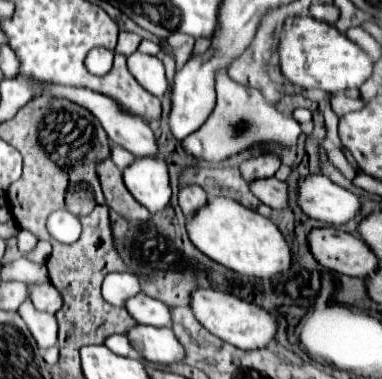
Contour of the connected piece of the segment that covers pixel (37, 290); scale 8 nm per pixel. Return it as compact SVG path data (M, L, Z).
M45 282L39 286L29 286L31 292L31 300L35 304L37 310L45 310L45 312L55 312L61 308L61 294L53 288L53 284Z

